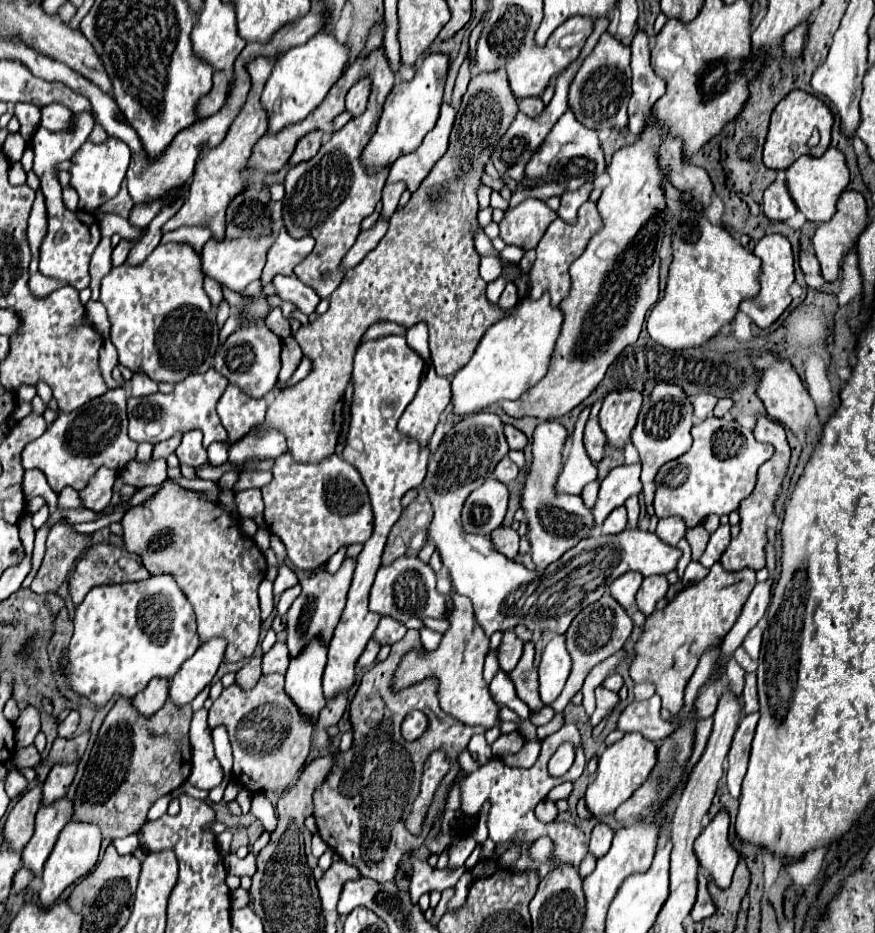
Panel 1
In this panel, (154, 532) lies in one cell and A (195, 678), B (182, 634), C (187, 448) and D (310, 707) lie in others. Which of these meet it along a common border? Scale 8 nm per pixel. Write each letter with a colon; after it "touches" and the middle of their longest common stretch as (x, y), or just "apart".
A: touches (225, 644)
B: touches (185, 597)
C: apart
D: apart

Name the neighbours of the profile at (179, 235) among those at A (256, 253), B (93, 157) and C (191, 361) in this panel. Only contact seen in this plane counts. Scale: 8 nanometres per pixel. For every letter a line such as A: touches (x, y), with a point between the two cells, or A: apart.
A: touches (204, 243)
B: apart
C: touches (182, 242)

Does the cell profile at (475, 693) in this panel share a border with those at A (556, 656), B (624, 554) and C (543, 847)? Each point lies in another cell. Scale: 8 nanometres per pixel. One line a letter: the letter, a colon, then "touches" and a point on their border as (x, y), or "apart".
A: apart
B: touches (473, 612)
C: apart

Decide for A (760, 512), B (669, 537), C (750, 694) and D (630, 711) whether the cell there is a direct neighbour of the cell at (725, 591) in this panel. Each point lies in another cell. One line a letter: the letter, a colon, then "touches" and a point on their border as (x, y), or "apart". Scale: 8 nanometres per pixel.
A: touches (738, 569)
B: apart
C: apart
D: touches (660, 698)

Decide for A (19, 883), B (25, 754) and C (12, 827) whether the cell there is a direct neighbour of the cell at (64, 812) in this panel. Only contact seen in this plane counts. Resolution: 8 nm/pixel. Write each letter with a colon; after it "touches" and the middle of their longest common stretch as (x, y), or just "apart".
A: touches (29, 870)
B: apart
C: touches (33, 829)

